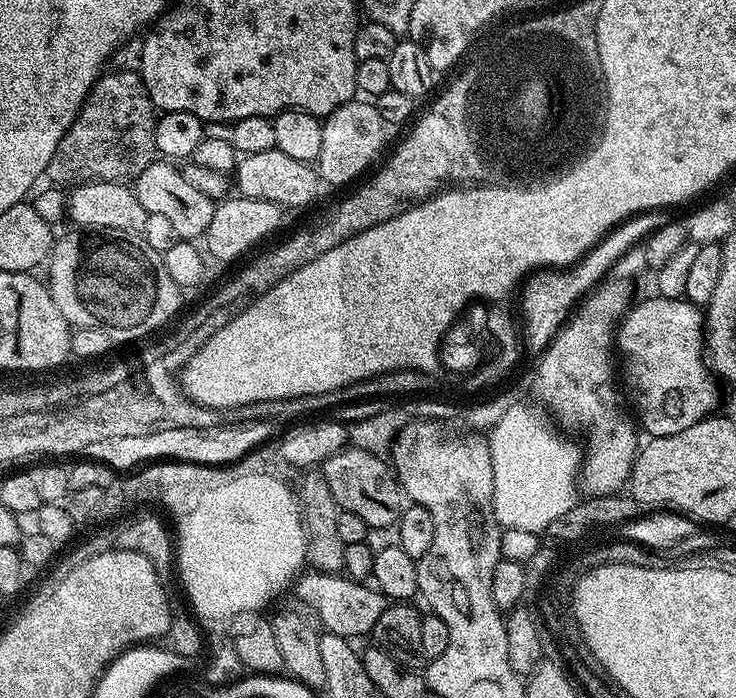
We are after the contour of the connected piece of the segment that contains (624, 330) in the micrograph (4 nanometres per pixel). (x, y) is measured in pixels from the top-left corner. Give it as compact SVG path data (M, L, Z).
M652 294L649 300L644 300L641 304L633 303L624 313L614 333L614 344L618 349L619 359L620 356L624 359L624 380L628 383L632 404L640 415L639 427L643 431L645 428L649 437L678 434L681 430L686 430L686 426L694 426L694 422L717 411L716 403L720 400L720 392L716 389L717 381L706 367L706 316L697 305L683 298L671 300Z

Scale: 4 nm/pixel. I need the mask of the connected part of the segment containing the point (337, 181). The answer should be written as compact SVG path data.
M364 98L347 100L345 104L338 106L338 110L323 117L322 150L314 161L314 167L322 180L333 186L348 184L356 179L359 181L373 167L381 146L380 141L385 137L386 125L382 114L378 114L375 103Z

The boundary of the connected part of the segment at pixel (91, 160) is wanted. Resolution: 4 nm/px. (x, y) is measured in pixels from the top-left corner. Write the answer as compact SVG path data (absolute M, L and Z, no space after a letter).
M105 71L100 79L92 85L92 92L80 108L80 113L74 118L70 130L58 142L58 150L54 150L54 158L50 158L47 179L53 185L79 186L96 183L125 184L134 182L157 159L154 130L158 119L157 109L152 106L152 99L148 97L146 86L142 82L139 71L111 72Z

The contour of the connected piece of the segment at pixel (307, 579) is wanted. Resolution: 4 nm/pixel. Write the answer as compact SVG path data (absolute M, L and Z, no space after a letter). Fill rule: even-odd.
M305 571L295 581L295 592L297 598L313 612L311 615L318 624L320 619L319 627L324 632L333 632L349 638L367 637L378 622L378 618L382 618L382 610L386 606L386 597L377 592L375 587L359 580L350 580L347 576L335 572Z

